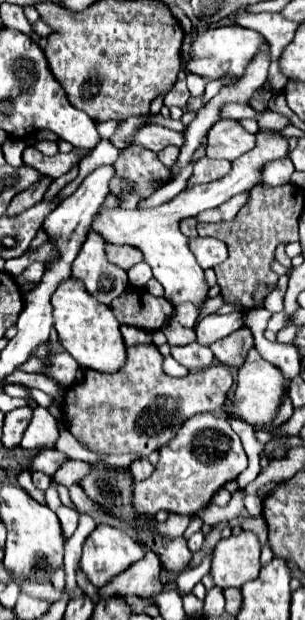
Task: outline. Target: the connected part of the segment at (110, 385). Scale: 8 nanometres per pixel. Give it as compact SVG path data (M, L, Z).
M137 345L127 349L127 363L121 371L113 375L85 371L85 381L75 383L65 393L65 409L63 413L71 421L71 435L83 441L89 449L105 455L121 455L121 453L137 453L147 457L149 453L161 449L165 441L171 441L177 429L197 413L215 413L227 399L227 391L233 385L233 375L223 365L213 365L209 369L191 371L183 379L175 379L163 373L161 369L163 357L155 345Z

